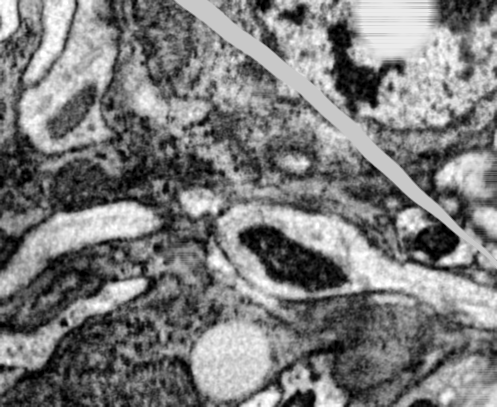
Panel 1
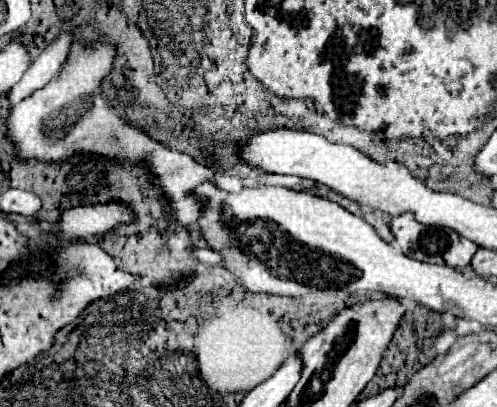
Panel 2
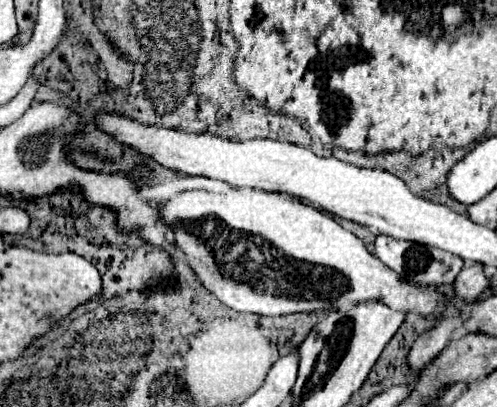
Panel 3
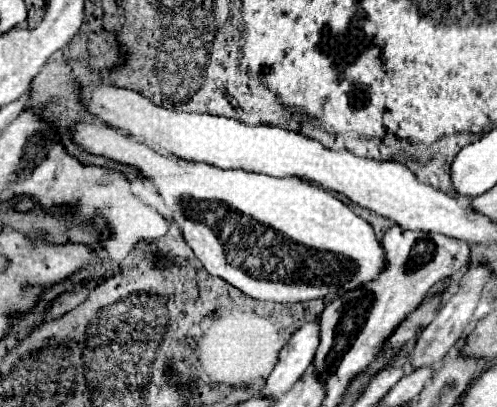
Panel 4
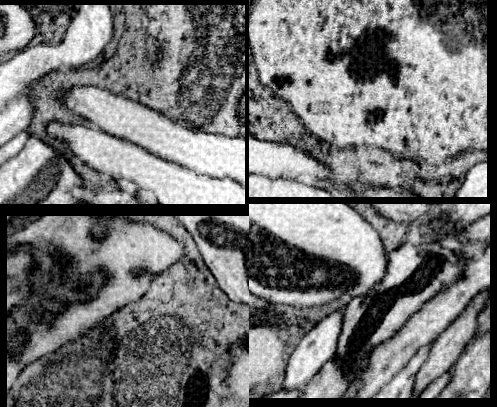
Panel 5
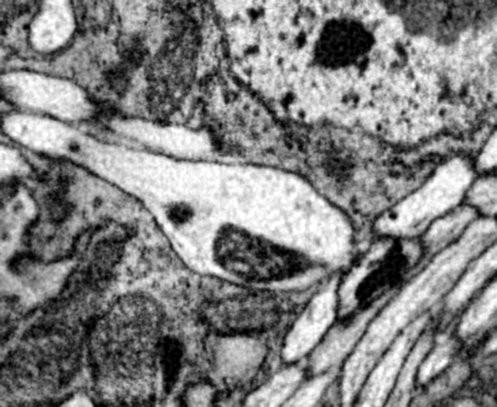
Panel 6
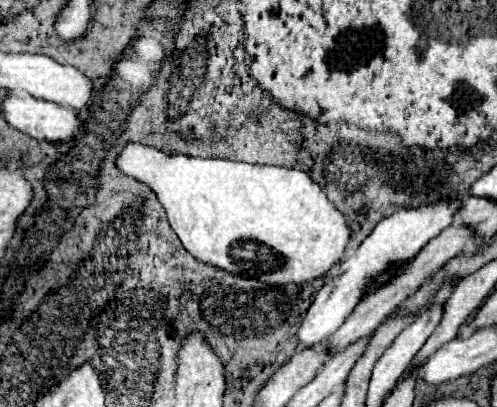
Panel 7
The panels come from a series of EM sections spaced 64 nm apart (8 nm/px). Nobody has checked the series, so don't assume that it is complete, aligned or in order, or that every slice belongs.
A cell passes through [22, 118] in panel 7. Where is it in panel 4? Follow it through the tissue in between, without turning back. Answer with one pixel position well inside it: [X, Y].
[274, 239]

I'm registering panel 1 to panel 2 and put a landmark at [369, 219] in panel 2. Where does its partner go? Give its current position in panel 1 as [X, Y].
[367, 221]

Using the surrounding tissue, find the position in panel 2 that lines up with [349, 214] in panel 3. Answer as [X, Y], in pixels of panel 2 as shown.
[361, 201]

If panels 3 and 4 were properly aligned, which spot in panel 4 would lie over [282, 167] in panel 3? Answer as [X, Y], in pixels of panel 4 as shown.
[294, 153]

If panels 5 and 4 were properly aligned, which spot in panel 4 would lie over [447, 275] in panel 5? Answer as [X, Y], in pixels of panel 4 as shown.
[435, 263]

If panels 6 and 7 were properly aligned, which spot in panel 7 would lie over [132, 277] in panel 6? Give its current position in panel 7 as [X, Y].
[138, 270]

